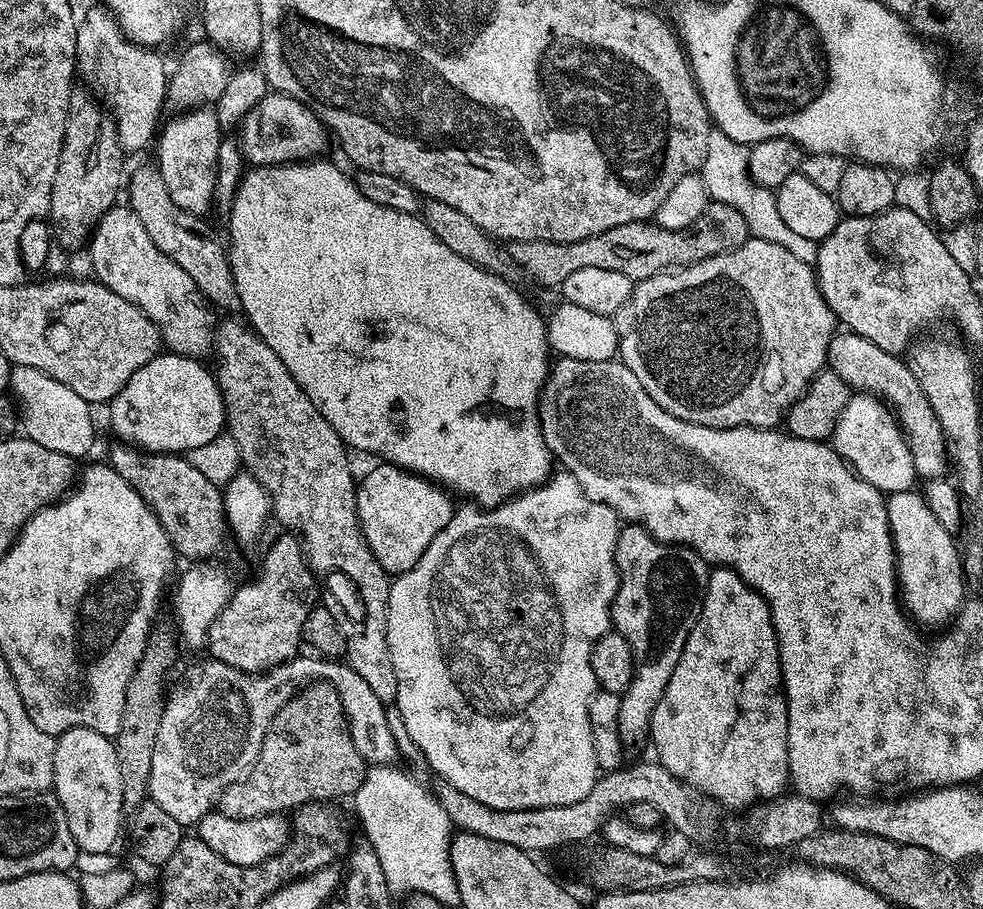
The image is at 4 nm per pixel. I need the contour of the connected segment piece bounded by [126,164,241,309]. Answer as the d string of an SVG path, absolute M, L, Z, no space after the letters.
M144 164L141 168L131 169L130 179L126 184L126 200L132 212L138 214L138 222L146 226L146 234L150 234L150 242L162 250L190 278L194 278L196 288L204 296L204 299L213 305L221 304L224 308L239 309L240 298L236 293L236 283L232 273L232 263L228 260L228 250L223 243L220 244L212 237L208 229L208 220L190 214L170 198L170 190L166 190L166 182L162 182L162 174L159 167Z

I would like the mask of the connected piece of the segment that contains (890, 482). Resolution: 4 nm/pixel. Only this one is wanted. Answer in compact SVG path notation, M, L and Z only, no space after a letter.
M871 394L849 395L846 406L836 419L830 443L849 468L866 482L870 482L870 486L874 486L879 492L907 492L915 485L912 483L917 483L914 458L895 415L889 411L883 400Z

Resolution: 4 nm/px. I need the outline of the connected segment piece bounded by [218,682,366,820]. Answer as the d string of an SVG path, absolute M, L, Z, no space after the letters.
M308 682L284 703L272 723L272 731L260 751L260 760L252 773L240 783L230 786L218 801L218 811L226 818L258 818L287 813L287 808L296 810L309 801L336 802L339 796L351 797L364 781L366 762L358 754L348 720L344 717L344 703L338 690L327 682Z

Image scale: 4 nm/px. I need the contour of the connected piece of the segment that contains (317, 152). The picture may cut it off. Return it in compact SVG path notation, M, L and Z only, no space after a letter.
M275 90L262 99L255 108L248 112L240 123L240 131L242 130L242 138L240 137L240 147L243 157L253 167L272 167L278 164L301 163L311 159L321 157L328 144L330 144L330 134L323 123L319 120L319 116L305 102L286 95L284 92Z

